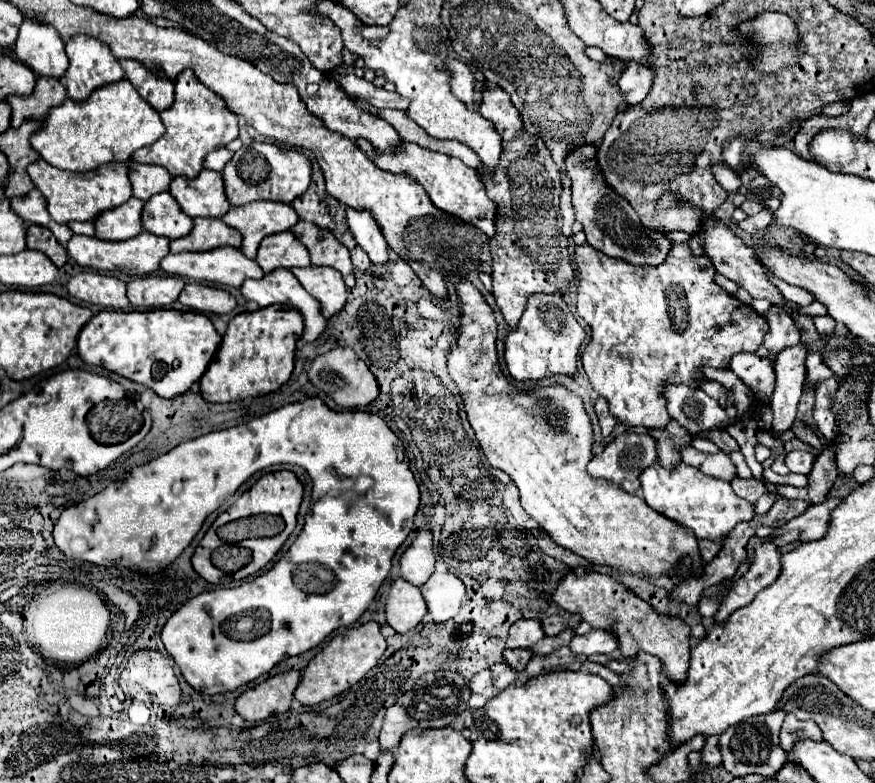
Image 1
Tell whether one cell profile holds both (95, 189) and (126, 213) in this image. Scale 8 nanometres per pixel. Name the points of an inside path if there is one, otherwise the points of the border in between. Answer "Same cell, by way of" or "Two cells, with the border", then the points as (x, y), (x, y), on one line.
Two cells, with the border (68, 224), (72, 221), (85, 223), (94, 220), (99, 214), (121, 206), (121, 204), (124, 204), (132, 197)

